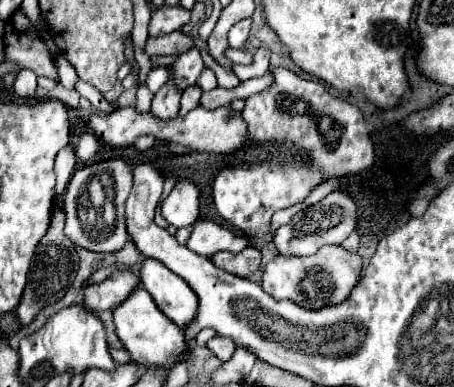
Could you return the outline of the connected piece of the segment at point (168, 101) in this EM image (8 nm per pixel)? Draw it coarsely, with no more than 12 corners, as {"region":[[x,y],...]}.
{"region":[[172,81],[152,99],[152,115],[174,119],[180,109],[180,91]]}

